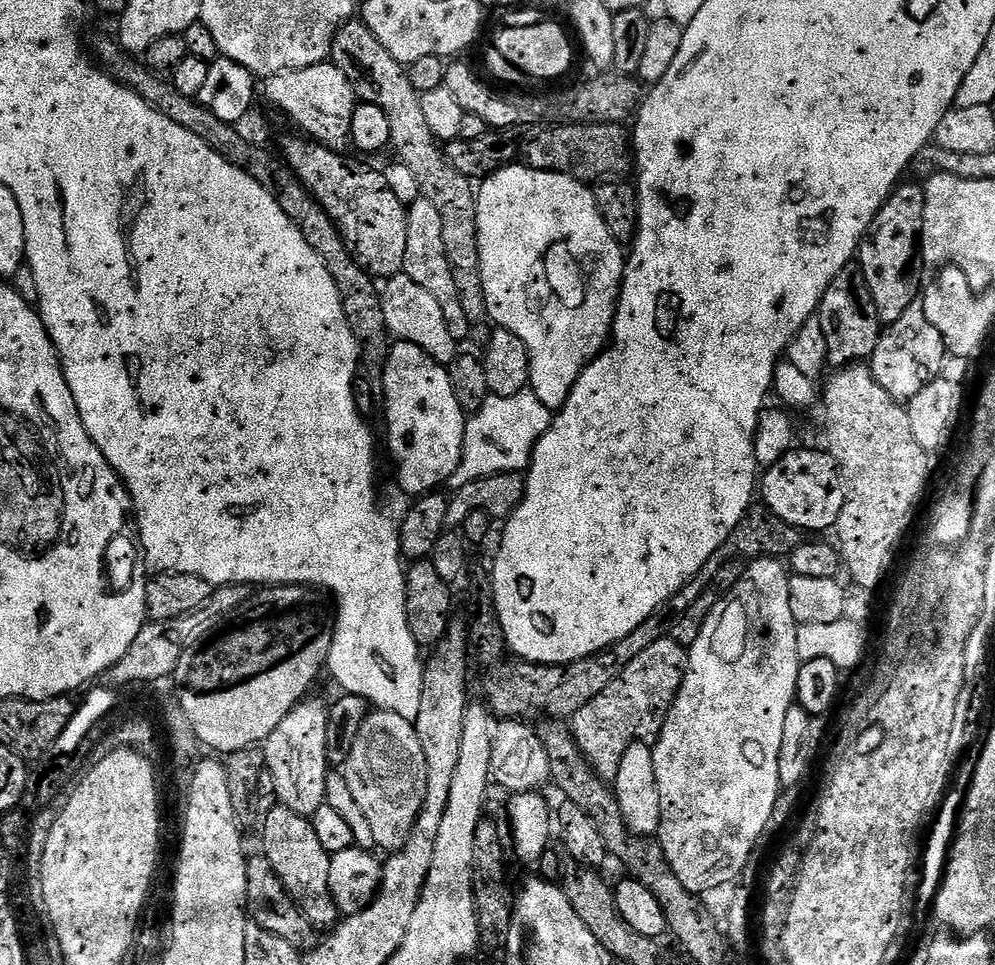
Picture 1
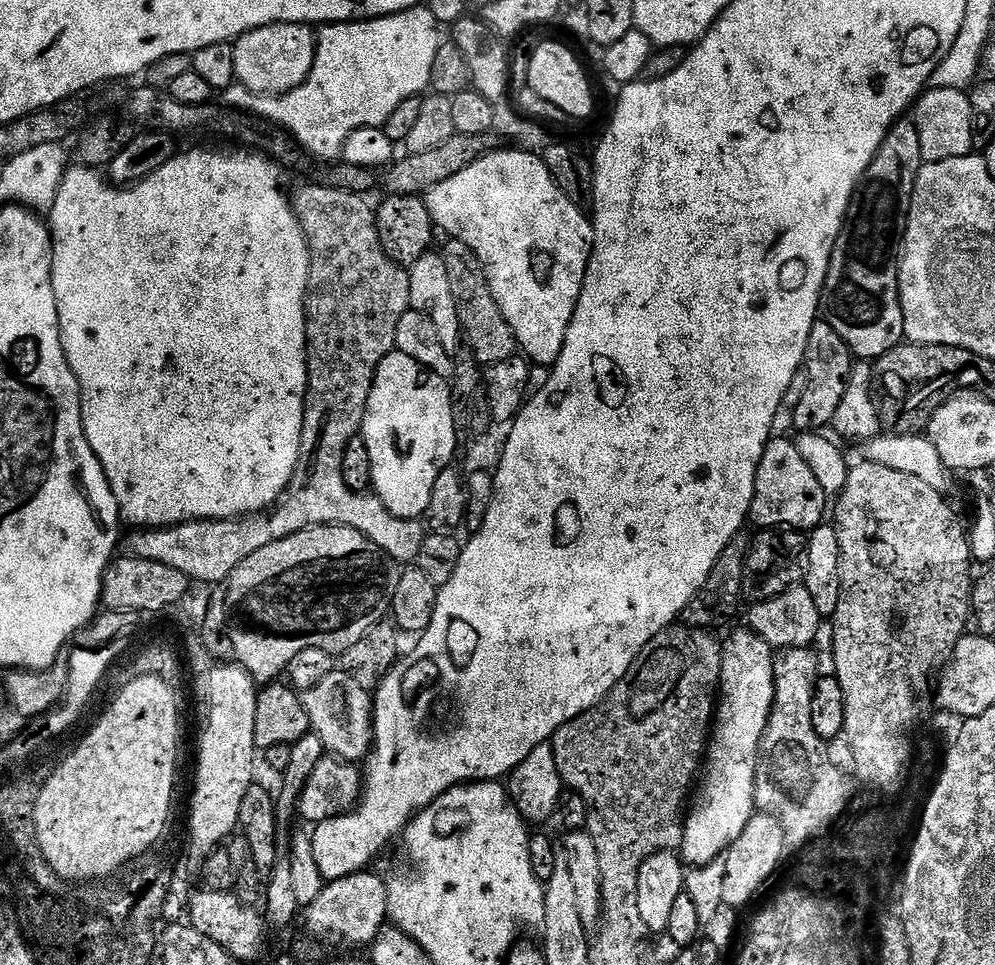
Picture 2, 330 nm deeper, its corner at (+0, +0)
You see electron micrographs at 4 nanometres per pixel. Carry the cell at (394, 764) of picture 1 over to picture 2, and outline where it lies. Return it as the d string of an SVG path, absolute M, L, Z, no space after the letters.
M335 670L309 687L302 696L306 714L312 723L311 731L322 738L325 749L331 755L349 762L360 762L372 751L372 706L369 689L358 686L354 678Z

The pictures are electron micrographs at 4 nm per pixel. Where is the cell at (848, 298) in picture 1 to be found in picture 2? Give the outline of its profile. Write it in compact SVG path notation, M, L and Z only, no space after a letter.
M817 322L810 330L810 338L804 351L802 368L806 373L806 382L802 398L790 410L792 424L797 428L795 430L797 433L823 433L824 427L827 429L831 425L842 402L842 394L848 391L848 378L852 375L853 367L854 357L844 340L838 334L834 334L830 325Z

